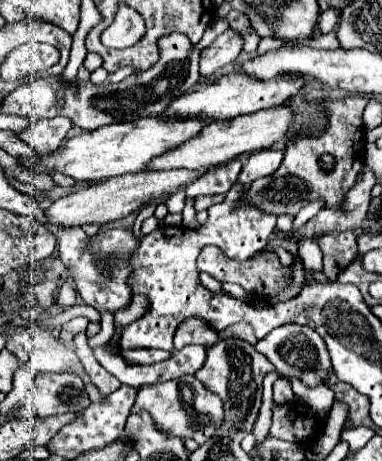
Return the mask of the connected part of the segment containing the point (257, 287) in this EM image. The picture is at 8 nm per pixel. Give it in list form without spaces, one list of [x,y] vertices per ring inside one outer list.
[[[211,245],[211,247],[203,247],[203,251],[197,259],[197,269],[213,275],[221,283],[229,281],[229,283],[241,285],[247,293],[253,295],[253,299],[271,299],[273,295],[277,295],[277,291],[281,291],[281,287],[285,287],[285,283],[289,283],[287,281],[289,267],[281,265],[277,255],[273,255],[273,253],[261,253],[259,257],[247,259],[247,261],[233,261],[223,255],[223,251],[219,247]]]

